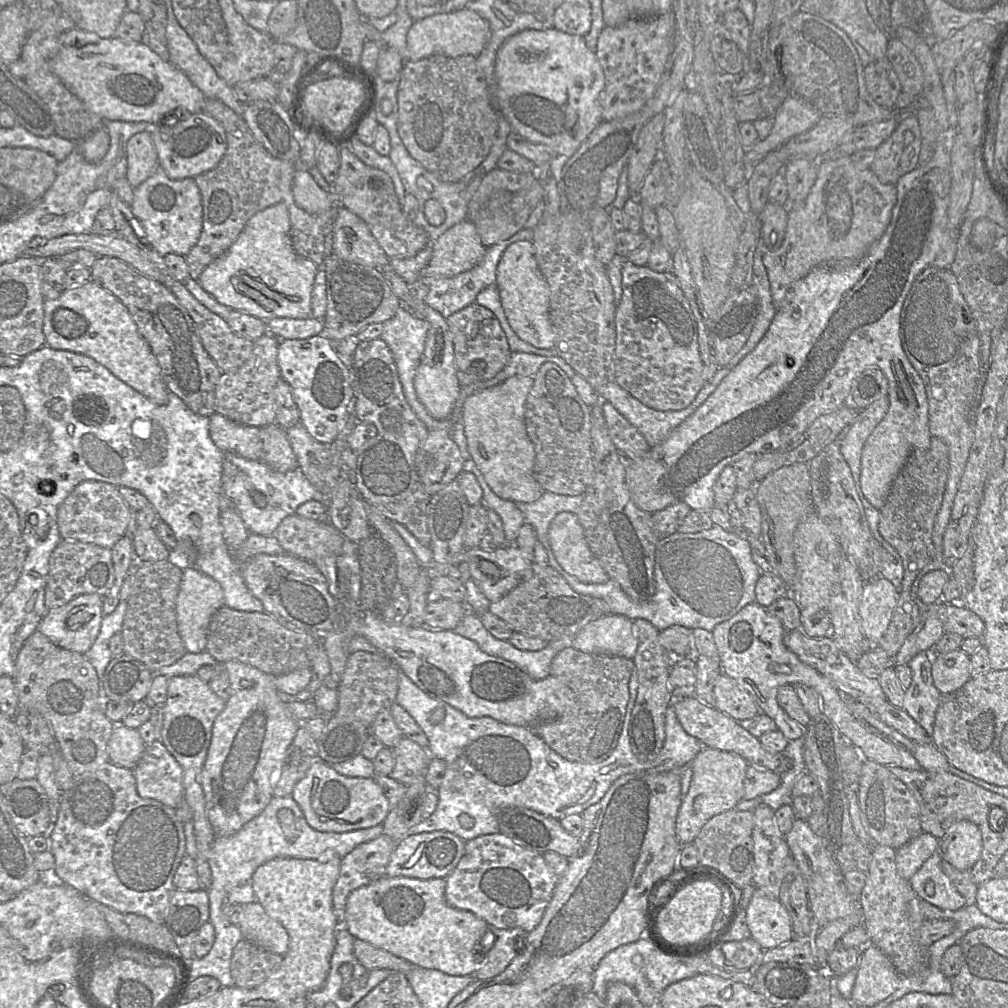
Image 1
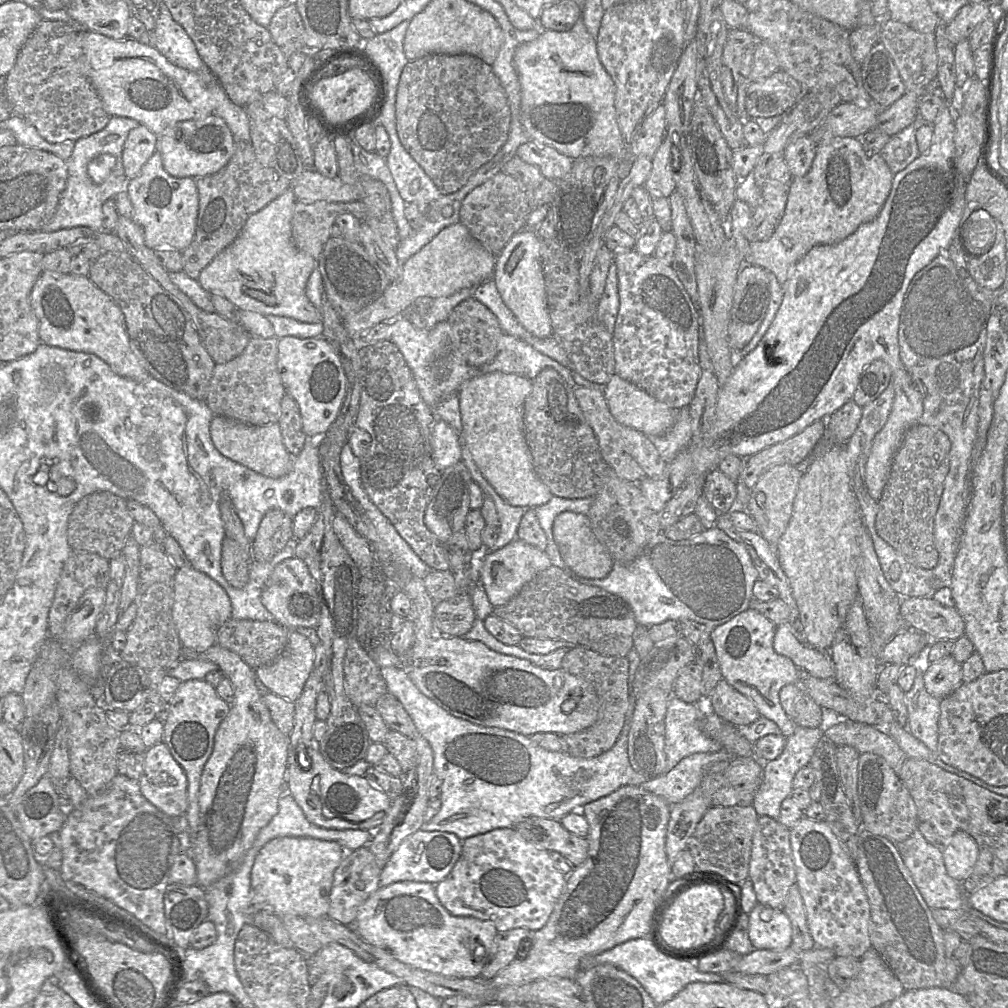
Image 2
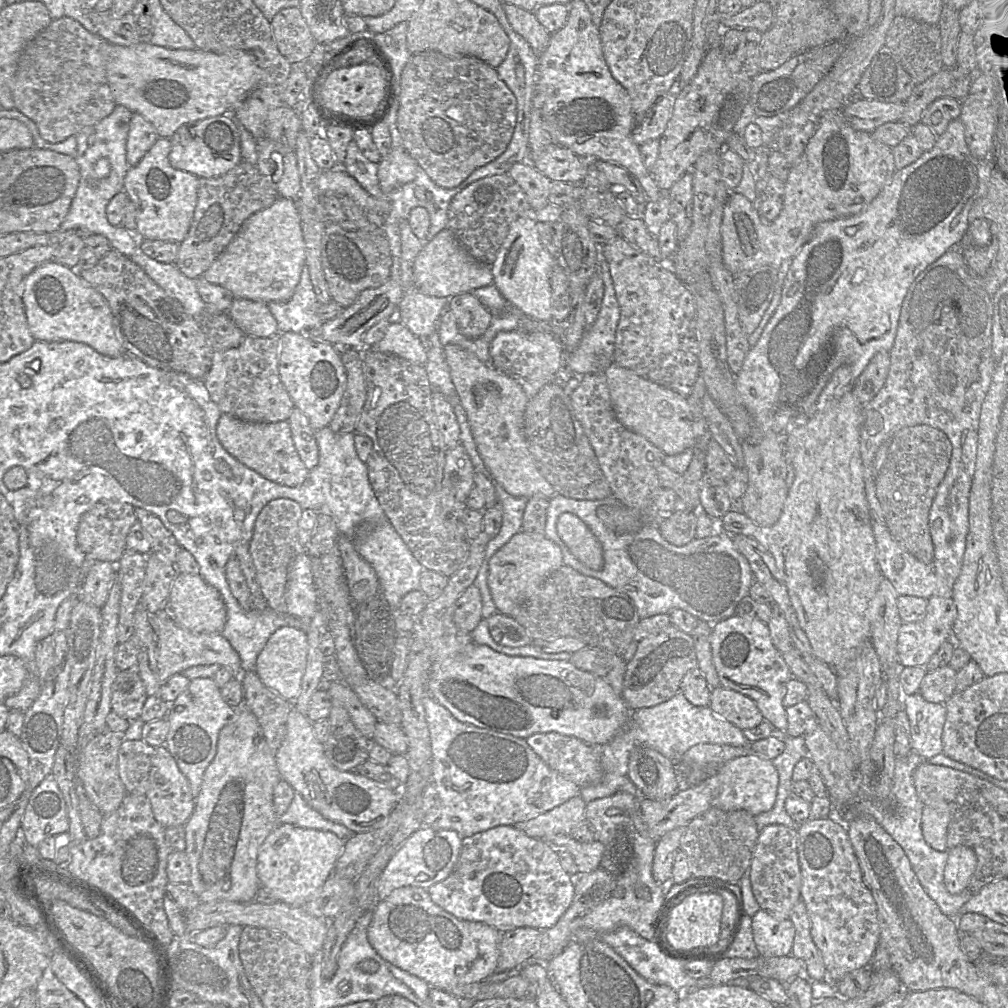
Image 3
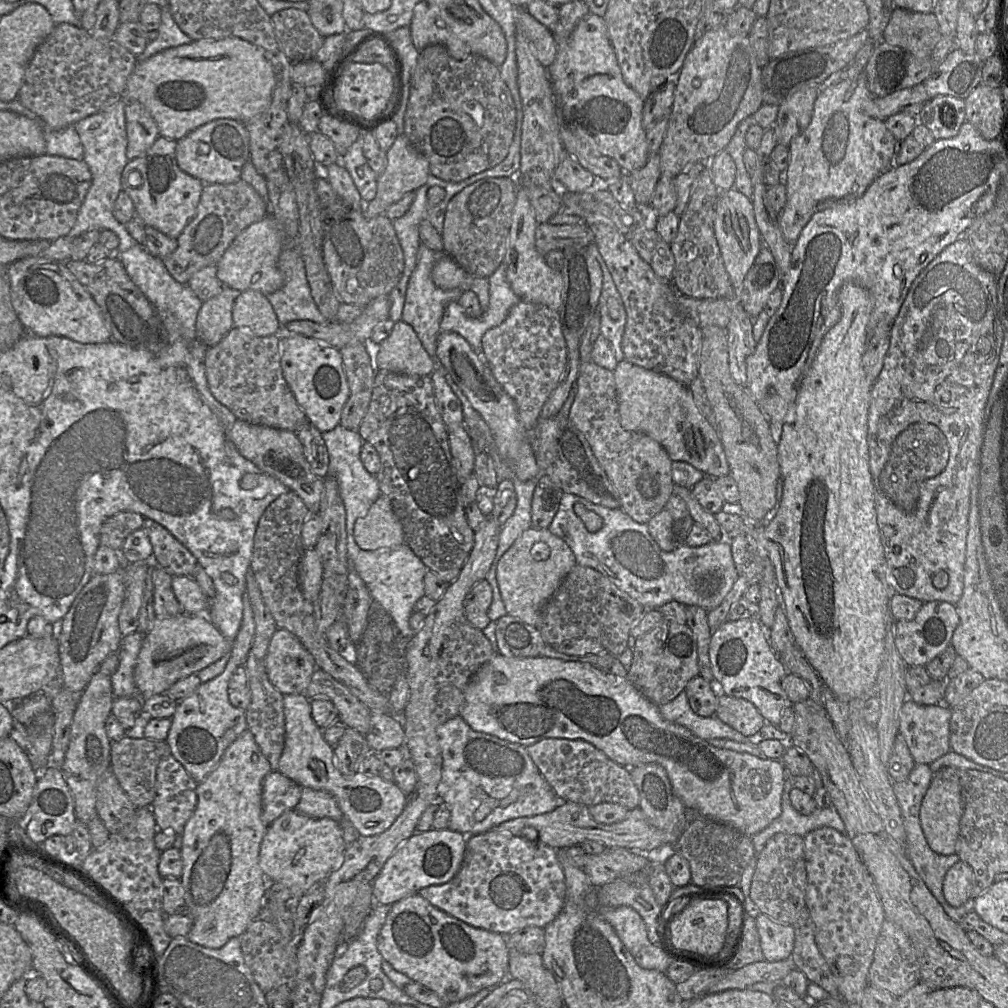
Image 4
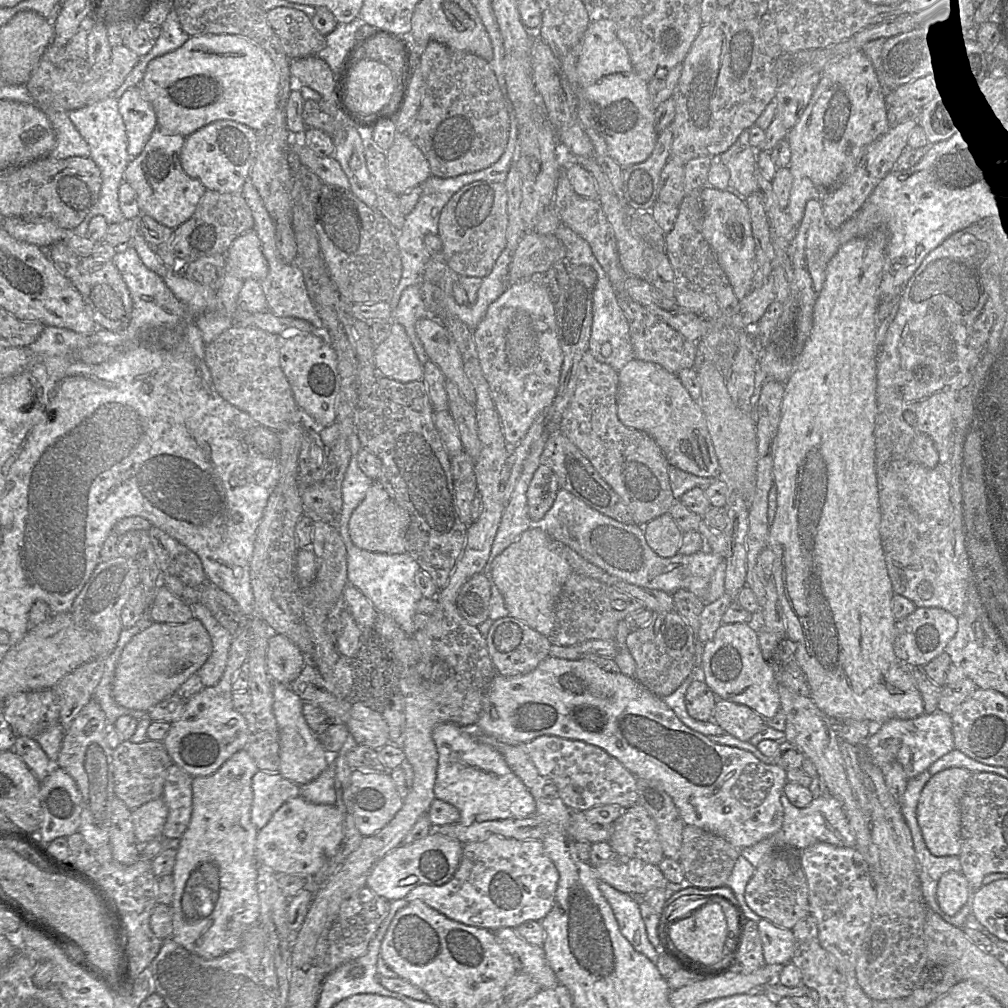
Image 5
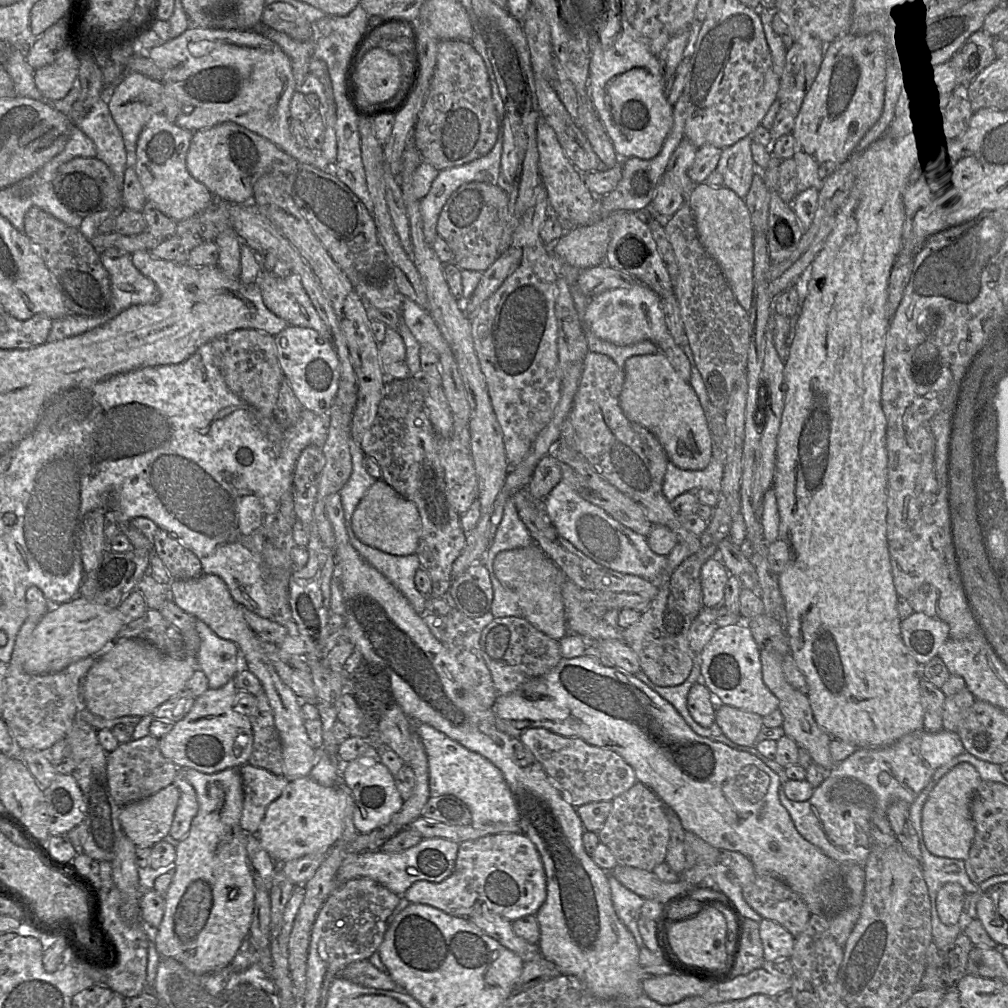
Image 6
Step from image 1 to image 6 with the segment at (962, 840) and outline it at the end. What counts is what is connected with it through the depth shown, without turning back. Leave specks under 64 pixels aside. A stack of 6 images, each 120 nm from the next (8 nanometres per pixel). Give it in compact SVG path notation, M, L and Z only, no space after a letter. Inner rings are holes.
M946 883L936 896L937 913L945 925L955 925L960 920L967 893L957 883Z

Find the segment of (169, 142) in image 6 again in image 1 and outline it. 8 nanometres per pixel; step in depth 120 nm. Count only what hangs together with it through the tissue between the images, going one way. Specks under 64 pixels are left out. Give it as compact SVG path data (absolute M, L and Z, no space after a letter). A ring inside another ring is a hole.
M159 167L153 175L134 188L130 208L134 216L141 222L147 239L161 256L170 253L186 256L197 244L203 225L203 206L201 192L194 178L173 180Z

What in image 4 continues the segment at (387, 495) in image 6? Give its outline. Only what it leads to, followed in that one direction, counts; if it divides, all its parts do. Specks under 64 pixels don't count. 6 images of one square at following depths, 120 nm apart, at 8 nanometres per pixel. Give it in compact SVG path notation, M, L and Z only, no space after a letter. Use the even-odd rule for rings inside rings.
M380 495L364 517L354 524L353 536L363 550L396 547L405 543L402 525L387 497Z

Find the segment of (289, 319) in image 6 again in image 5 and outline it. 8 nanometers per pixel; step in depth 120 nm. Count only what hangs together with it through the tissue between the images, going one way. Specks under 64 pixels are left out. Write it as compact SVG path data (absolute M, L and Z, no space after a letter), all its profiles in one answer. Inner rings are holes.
M250 178L246 180L241 194L252 212L254 219L253 230L256 232L261 242L262 253L268 265L268 274L261 281L261 287L267 299L269 310L279 317L303 319L311 323L317 331L323 332L325 326L309 297L303 272L297 264L287 264L283 262L276 248L275 223L265 208L264 203Z

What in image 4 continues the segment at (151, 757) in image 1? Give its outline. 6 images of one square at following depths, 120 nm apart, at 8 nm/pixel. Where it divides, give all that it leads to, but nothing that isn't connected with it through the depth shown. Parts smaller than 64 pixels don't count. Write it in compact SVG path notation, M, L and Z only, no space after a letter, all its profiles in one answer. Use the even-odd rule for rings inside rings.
M172 754L161 759L156 771L155 798L151 804L158 830L171 831L176 835L183 833L197 804L196 788L197 783Z

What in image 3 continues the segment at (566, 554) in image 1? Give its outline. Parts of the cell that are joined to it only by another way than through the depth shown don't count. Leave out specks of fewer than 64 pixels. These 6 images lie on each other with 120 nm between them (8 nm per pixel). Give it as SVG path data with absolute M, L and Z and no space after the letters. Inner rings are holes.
M570 512L562 513L557 520L556 529L574 557L592 570L602 569L602 545L578 516Z

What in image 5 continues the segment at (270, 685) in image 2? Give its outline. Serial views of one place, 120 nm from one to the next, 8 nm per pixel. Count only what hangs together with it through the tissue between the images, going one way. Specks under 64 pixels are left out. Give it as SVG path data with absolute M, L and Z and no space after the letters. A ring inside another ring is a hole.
M276 633L269 640L267 671L272 681L289 685L307 663L306 656L287 636Z

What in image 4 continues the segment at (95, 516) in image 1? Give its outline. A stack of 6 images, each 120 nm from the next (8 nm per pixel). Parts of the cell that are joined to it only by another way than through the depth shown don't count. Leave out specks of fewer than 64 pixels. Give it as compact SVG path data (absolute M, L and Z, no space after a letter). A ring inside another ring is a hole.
M128 511L114 514L101 526L100 545L120 552L126 537L133 531L143 528L144 519L140 514Z

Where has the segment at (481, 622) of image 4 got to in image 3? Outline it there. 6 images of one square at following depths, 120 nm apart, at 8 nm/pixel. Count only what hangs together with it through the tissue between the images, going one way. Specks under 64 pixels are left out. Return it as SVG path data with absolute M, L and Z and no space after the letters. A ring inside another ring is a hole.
M471 585L458 598L453 615L456 626L467 633L474 630L482 618L482 597L479 589Z

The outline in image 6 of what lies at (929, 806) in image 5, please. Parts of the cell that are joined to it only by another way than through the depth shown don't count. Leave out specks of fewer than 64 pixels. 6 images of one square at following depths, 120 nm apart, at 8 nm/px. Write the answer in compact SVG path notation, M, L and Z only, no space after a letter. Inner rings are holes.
M961 763L943 776L928 795L922 809L922 833L927 850L938 857L966 860L975 836L971 815L972 798L981 785L982 779L977 770L969 763Z

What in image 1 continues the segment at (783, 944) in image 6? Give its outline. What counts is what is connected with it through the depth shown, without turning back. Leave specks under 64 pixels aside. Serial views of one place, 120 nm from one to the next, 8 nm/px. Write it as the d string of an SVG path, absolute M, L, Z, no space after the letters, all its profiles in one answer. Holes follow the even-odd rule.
M757 889L746 909L746 923L751 937L764 950L788 943L794 937L791 917L782 902Z

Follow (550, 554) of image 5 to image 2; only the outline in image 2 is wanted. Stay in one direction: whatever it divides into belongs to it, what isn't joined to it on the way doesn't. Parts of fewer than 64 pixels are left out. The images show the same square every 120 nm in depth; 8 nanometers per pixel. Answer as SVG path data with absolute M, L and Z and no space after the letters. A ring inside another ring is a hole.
M516 538L498 550L489 550L480 567L480 583L485 589L489 602L494 607L505 605L531 581L536 574L552 565L545 551Z

